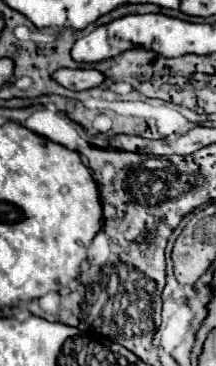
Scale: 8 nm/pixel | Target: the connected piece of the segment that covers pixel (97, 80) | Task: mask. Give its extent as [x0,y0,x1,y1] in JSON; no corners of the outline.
[51,68,103,90]

